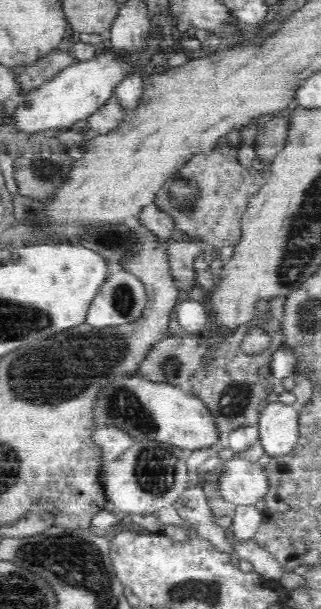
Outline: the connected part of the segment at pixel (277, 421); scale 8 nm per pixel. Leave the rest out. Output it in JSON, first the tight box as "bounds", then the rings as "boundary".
{"bounds":[259,402,299,456],"boundary":[[[268,402],[259,415],[259,443],[269,456],[281,456],[296,445],[299,437],[296,406]]]}

